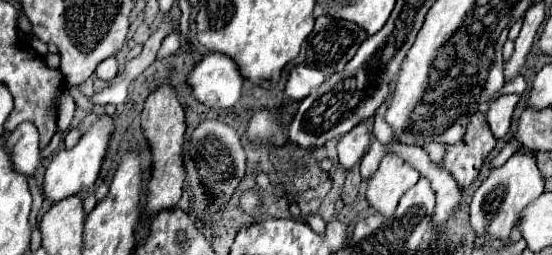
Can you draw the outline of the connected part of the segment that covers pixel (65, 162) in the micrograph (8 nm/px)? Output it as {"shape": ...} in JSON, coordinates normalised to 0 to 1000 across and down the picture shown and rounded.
{"shape":[[[188,455],[181,463],[152,533],[149,549],[127,580],[127,588],[109,588],[91,651],[83,659],[83,682],[80,682],[80,722],[76,722],[76,753],[83,769],[83,784],[91,800],[101,800],[123,769],[134,769],[149,745],[163,745],[178,698],[178,667],[181,667],[181,643],[185,643],[185,620],[192,604],[192,580],[196,580],[196,549],[199,549],[199,525],[207,510],[207,486],[203,486],[203,463],[199,455]]]}

